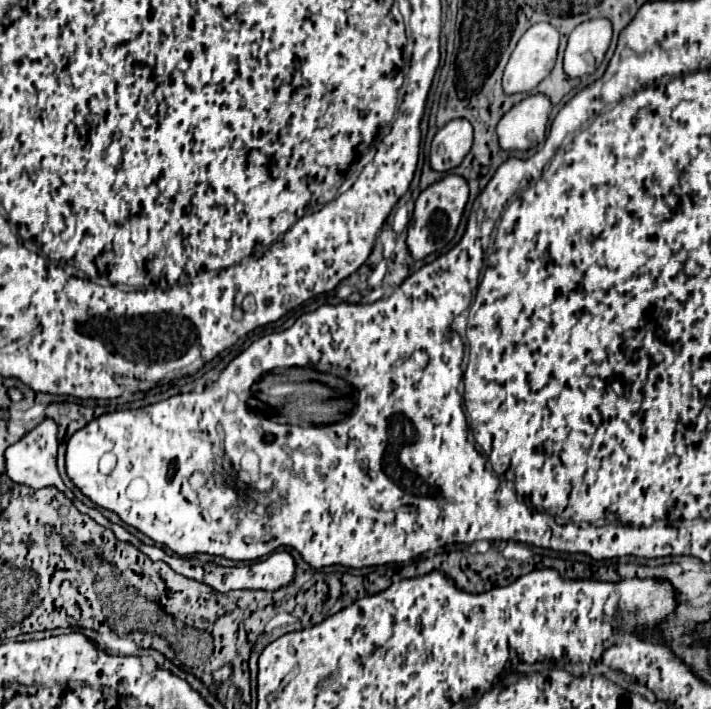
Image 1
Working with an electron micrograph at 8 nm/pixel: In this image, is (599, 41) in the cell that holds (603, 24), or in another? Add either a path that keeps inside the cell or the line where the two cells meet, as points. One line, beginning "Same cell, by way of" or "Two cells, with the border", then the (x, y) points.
Same cell, by way of (602, 33)

